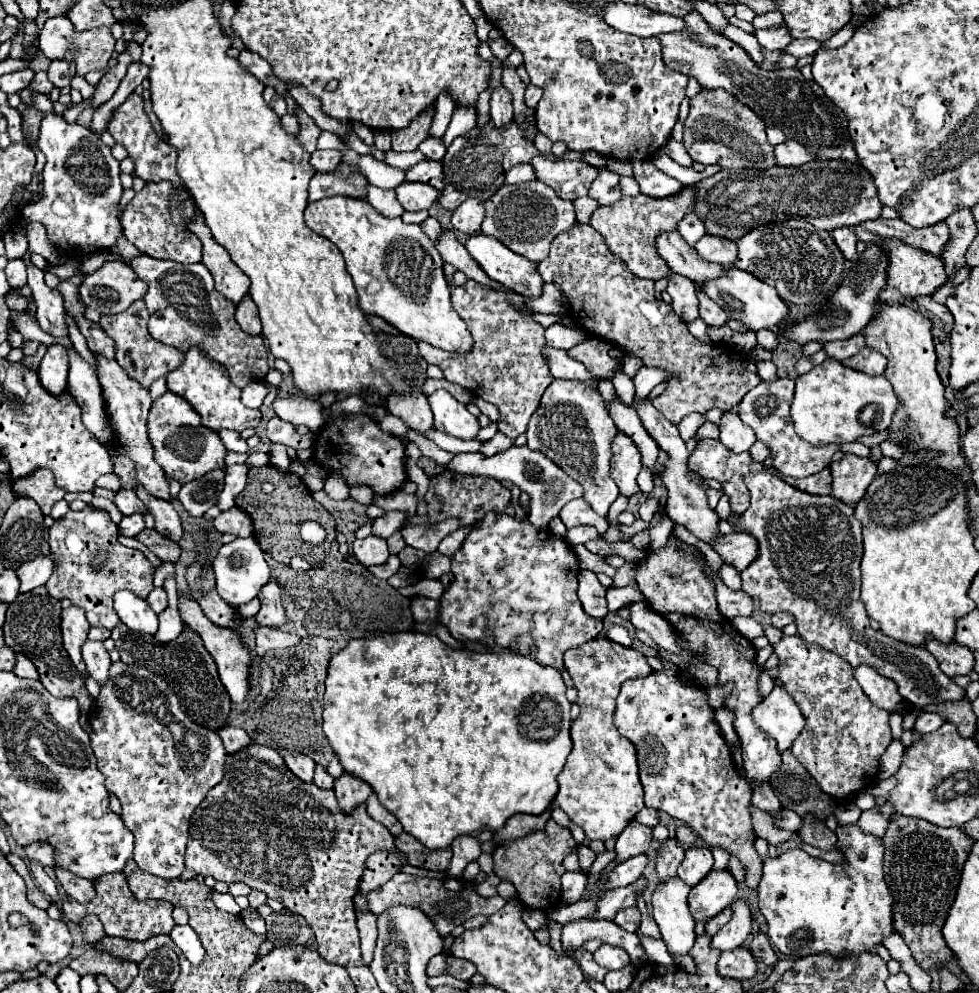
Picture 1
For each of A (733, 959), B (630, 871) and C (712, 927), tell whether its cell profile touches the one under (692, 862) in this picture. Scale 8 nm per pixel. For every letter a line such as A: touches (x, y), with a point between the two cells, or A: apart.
A: apart
B: apart
C: apart

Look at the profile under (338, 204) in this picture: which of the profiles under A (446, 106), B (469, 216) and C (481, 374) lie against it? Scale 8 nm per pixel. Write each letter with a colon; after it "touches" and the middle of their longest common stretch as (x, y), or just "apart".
A: apart
B: apart
C: touches (465, 325)

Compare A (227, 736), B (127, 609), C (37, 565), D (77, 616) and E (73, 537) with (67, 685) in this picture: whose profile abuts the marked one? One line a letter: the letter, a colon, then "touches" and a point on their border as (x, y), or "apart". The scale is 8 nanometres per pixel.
A: apart
B: apart
C: touches (31, 589)
D: touches (65, 648)
E: touches (51, 594)

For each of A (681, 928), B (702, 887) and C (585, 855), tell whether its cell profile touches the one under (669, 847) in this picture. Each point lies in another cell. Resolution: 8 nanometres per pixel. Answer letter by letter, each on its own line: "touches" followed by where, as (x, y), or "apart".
A: touches (668, 878)
B: apart
C: apart

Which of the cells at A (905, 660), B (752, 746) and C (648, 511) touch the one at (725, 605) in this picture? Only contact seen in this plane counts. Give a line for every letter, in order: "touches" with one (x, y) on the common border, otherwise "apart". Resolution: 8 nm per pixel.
A: touches (747, 593)
B: touches (714, 592)
C: apart

